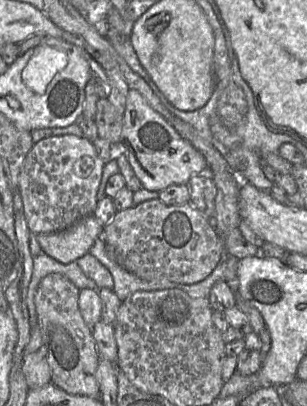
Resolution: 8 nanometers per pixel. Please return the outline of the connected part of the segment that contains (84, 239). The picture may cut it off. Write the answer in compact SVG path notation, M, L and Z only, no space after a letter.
M92 214L65 230L37 234L37 239L45 254L60 263L68 264L89 253L95 241L102 238L103 228Z

